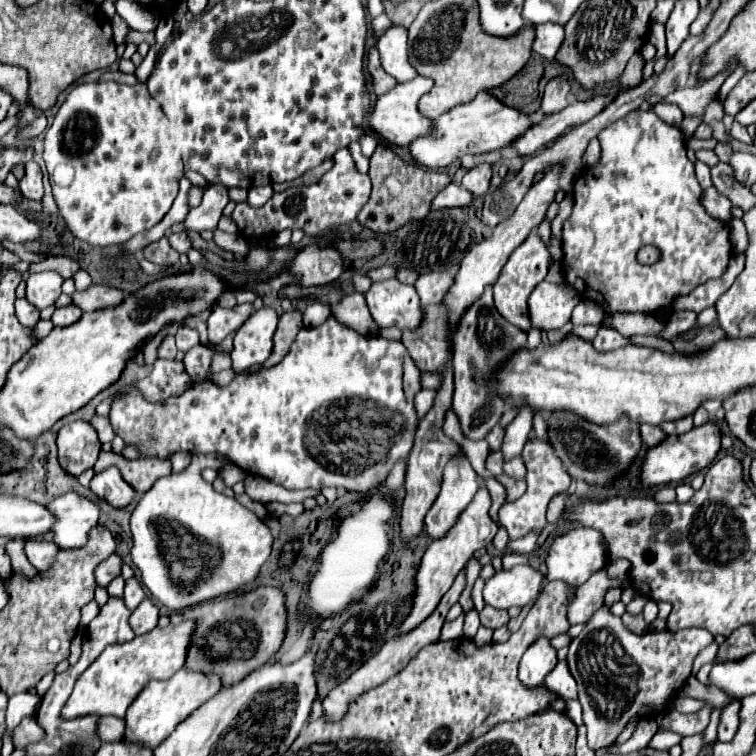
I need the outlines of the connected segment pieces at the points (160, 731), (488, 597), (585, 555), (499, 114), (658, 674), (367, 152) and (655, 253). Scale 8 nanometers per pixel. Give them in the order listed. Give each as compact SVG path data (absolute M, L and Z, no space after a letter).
M182 668L172 678L162 682L148 682L144 690L136 696L136 700L130 704L126 712L126 734L124 740L138 742L148 748L156 748L160 742L164 742L172 730L186 720L198 706L208 702L218 690L222 688L220 676L212 672L196 672Z
M514 566L488 578L482 596L484 602L496 610L508 610L510 606L522 608L540 596L542 582L544 576L532 566Z
M580 526L580 528L574 528L574 530L558 536L548 550L546 566L548 566L548 572L546 572L548 582L562 580L572 588L584 584L594 572L598 572L606 566L606 546L602 542L602 534L594 528Z
M480 92L472 102L456 106L444 112L440 118L436 118L432 122L430 134L410 142L408 150L412 160L416 160L418 164L426 168L446 168L466 154L482 154L490 150L500 150L508 146L514 138L524 134L530 126L532 126L530 116L504 106L500 100L496 100L488 92Z
M608 606L598 608L584 630L570 642L566 658L570 674L578 684L578 702L588 728L588 746L592 750L608 748L632 718L658 716L664 712L692 674L696 654L712 640L714 636L700 628L646 632L638 636L630 632Z
M368 132L368 134L360 140L360 146L362 146L362 154L364 154L366 158L370 158L372 152L374 152L374 148L376 148L376 134L374 134L374 132Z
M652 245L643 246L637 253L637 260L641 264L653 264L660 257L659 250Z

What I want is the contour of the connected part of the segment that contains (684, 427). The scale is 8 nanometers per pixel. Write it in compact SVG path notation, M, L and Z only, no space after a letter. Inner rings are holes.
M692 416L674 420L674 422L664 422L662 428L666 430L666 434L684 434L684 432L688 432L692 428Z

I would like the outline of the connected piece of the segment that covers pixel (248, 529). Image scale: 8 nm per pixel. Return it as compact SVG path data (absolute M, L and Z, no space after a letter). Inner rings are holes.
M216 453L193 454L192 464L168 478L160 478L136 504L130 530L132 530L132 562L140 570L142 584L150 590L152 598L170 610L182 610L186 606L210 600L236 590L246 590L254 584L260 566L268 560L272 550L272 534L268 526L248 508L234 498L226 498L214 492L212 484L202 478L202 468L220 469L230 461Z

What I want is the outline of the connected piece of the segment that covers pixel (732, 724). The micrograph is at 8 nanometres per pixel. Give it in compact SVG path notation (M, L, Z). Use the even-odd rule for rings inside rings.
M732 702L722 710L720 724L718 724L718 742L730 742L732 736L736 734L738 710L740 710L740 702Z

